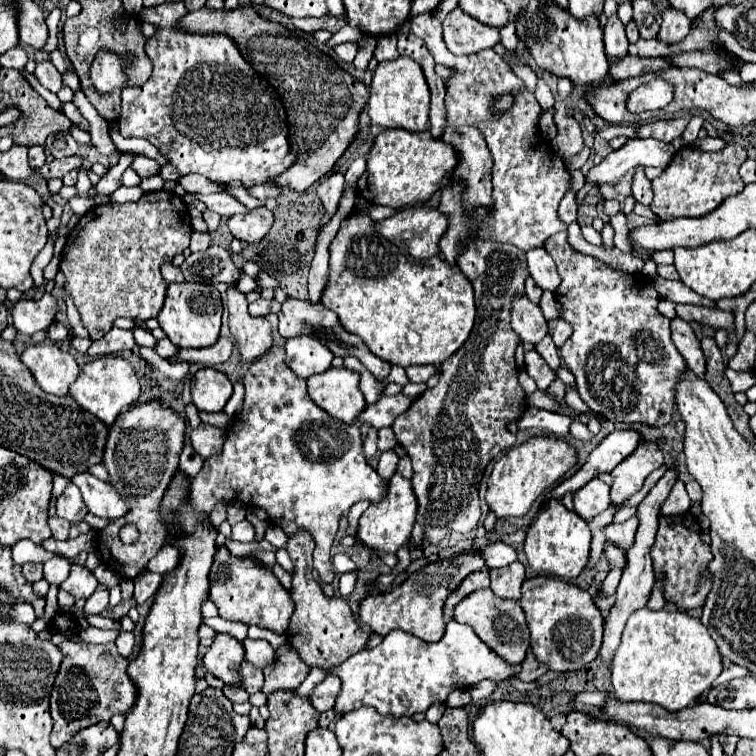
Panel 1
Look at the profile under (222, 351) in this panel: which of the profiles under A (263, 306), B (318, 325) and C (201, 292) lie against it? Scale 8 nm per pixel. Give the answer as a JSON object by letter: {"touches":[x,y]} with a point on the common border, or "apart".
{"A":"apart","B":"apart","C":{"touches":[201,347]}}

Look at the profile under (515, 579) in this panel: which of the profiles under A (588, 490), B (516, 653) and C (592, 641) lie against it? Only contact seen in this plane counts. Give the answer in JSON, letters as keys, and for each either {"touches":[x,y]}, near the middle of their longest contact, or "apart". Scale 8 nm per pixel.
{"A":"apart","B":{"touches":[500,597]},"C":{"touches":[520,588]}}

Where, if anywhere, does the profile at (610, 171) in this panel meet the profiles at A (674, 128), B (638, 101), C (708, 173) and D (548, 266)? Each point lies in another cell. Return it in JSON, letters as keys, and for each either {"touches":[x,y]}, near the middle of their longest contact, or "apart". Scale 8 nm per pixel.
{"A":{"touches":[652,137]},"B":"apart","C":{"touches":[671,160]},"D":"apart"}

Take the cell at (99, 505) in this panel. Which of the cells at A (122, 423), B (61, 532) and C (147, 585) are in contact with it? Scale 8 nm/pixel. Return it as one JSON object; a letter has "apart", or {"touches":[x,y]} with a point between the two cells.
{"A":{"touches":[123,497]},"B":"apart","C":"apart"}

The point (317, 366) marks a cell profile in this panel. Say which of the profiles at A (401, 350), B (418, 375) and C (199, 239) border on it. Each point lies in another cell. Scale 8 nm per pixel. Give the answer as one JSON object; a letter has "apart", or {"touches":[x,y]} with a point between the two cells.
{"A":"apart","B":"apart","C":"apart"}

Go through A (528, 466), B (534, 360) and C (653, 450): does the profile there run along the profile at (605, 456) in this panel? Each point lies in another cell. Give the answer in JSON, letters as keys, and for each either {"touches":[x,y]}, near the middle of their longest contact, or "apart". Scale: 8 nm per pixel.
{"A":{"touches":[554,485]},"B":"apart","C":{"touches":[625,458]}}

